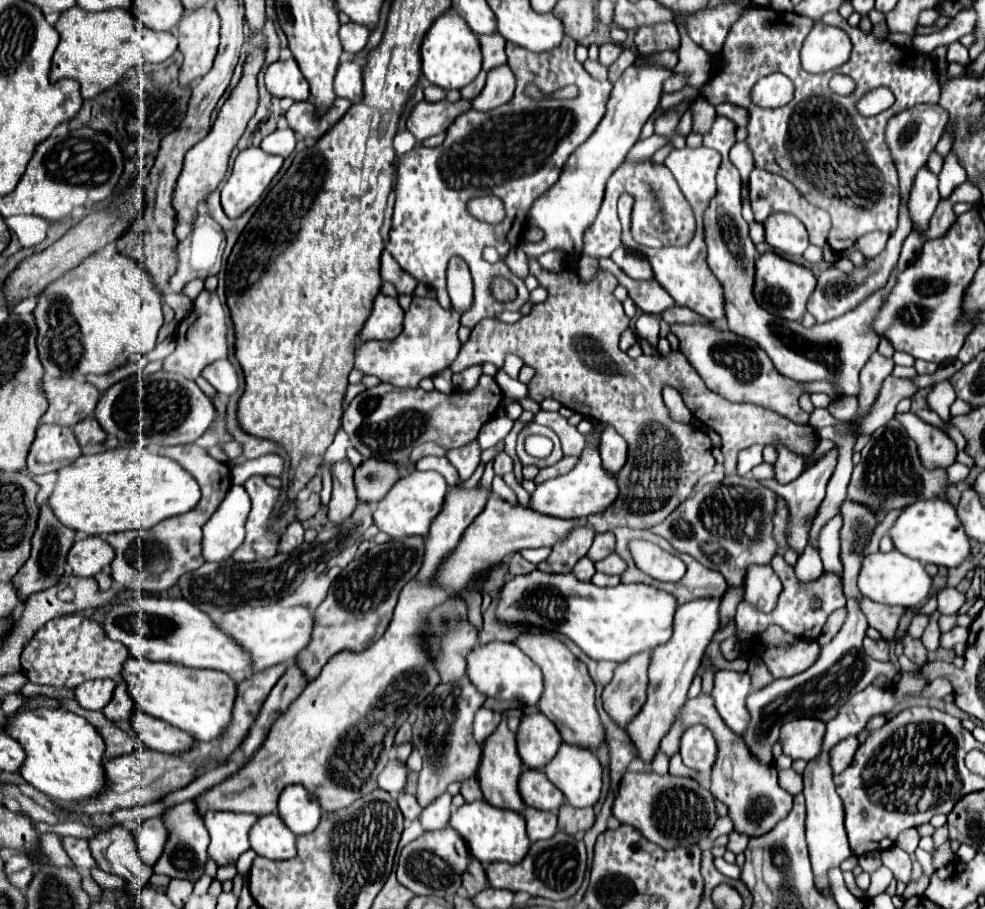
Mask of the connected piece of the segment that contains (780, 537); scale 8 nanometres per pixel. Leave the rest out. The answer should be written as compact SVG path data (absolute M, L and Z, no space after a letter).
M779 499L779 509L775 513L775 539L779 541L779 549L785 549L785 525L787 525L787 507L785 507L785 501Z

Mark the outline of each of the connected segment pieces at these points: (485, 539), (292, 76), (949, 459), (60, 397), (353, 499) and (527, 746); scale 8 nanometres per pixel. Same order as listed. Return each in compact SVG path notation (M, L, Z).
M491 495L487 505L485 505L485 509L483 509L483 513L475 517L475 521L463 533L463 537L457 543L457 547L439 565L439 569L437 569L435 577L433 577L433 583L435 585L443 585L445 589L459 591L459 594L466 599L468 604L469 622L480 631L483 625L480 608L482 595L475 589L467 591L467 587L471 587L471 579L477 577L479 573L491 569L501 559L509 557L511 553L517 553L521 549L527 549L527 547L553 547L555 541L559 541L563 537L563 533L569 533L575 525L585 525L585 519L549 517L549 515L525 509L521 505L511 507L503 499Z
M295 59L271 63L265 71L265 85L275 97L291 97L293 101L309 99L309 85Z
M895 413L895 419L907 429L909 437L917 443L919 455L927 469L949 467L955 463L955 443L937 427L921 421L915 413Z
M71 377L43 381L49 409L41 417L41 423L55 423L73 427L87 419L99 401L99 391L91 383L79 383Z
M349 459L337 461L331 465L331 481L333 481L333 497L329 501L329 519L335 525L341 525L343 519L351 517L357 505L357 491L353 483L353 465Z
M539 711L521 719L517 729L517 749L525 767L543 769L555 757L559 745L559 731Z

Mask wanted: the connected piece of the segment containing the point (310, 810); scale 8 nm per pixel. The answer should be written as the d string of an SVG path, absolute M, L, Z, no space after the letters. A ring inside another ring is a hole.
M289 785L283 789L277 811L281 821L295 835L305 835L315 831L321 817L319 801L311 793L307 793L301 785Z

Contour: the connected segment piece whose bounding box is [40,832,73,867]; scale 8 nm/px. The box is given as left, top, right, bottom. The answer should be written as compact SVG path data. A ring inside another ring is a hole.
M47 832L41 834L40 842L42 852L47 856L52 865L72 867L73 863L63 849L59 839L61 838L54 833Z

